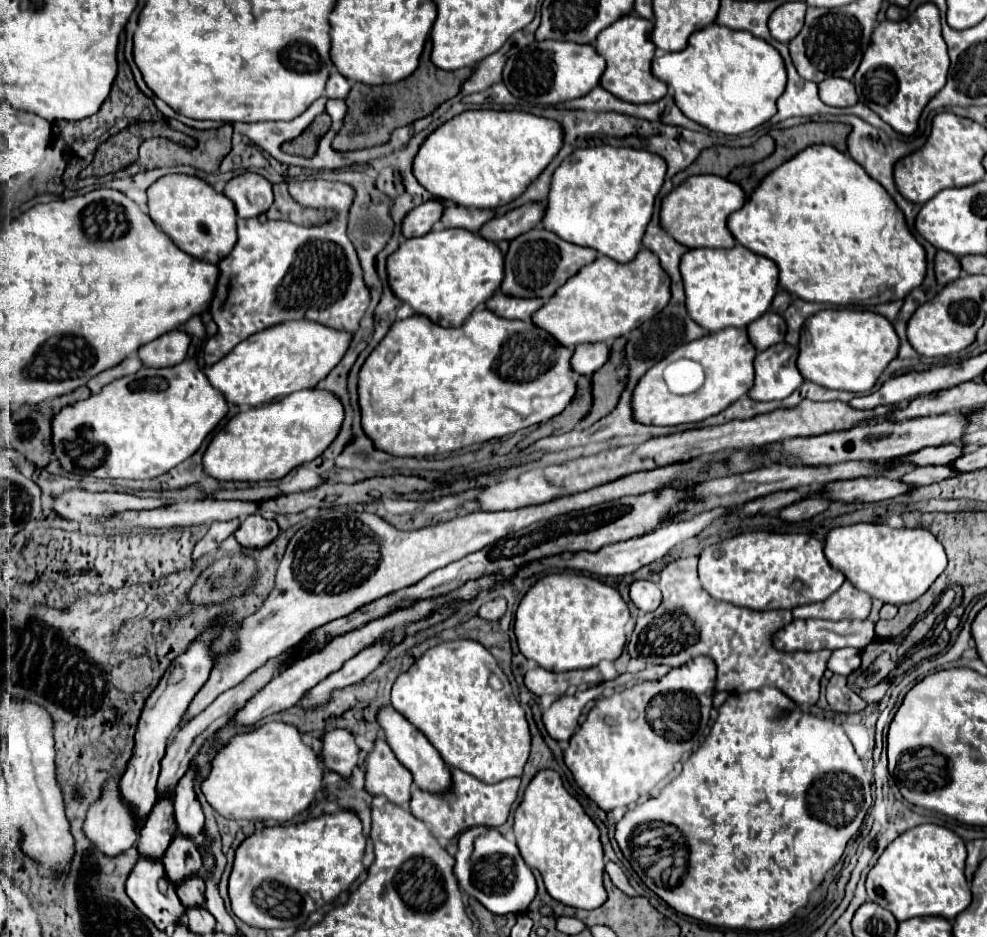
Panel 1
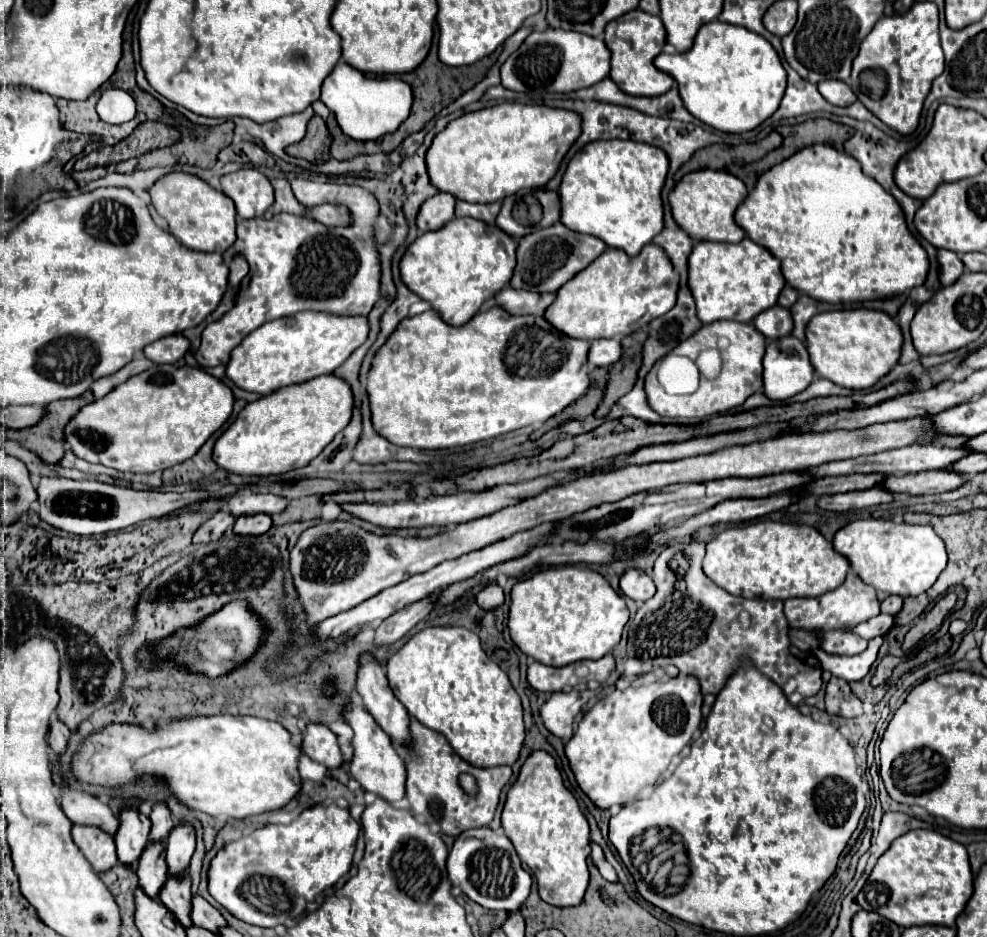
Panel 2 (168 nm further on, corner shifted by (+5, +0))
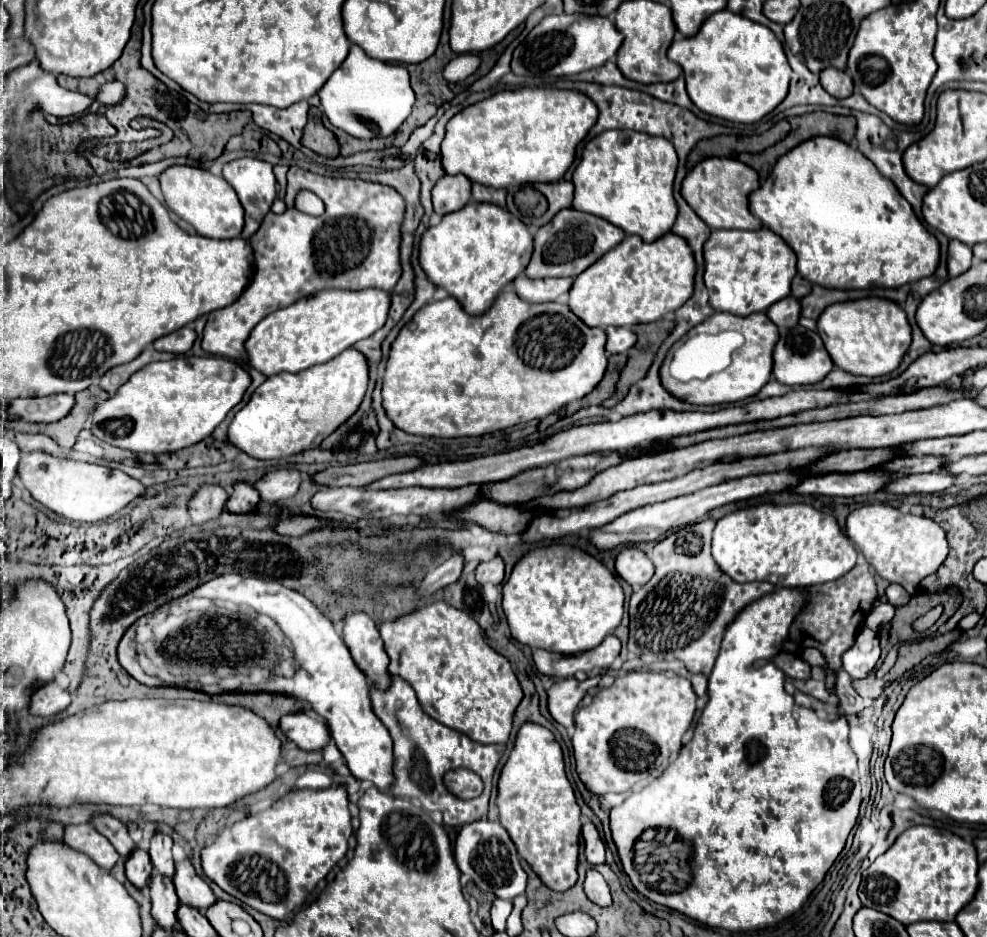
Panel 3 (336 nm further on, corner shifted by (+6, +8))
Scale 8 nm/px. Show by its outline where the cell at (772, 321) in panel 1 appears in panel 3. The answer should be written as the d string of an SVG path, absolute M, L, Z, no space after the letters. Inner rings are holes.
M787 296L779 300L771 310L767 310L767 316L779 326L779 328L791 328L799 324L801 318L801 302L795 296Z

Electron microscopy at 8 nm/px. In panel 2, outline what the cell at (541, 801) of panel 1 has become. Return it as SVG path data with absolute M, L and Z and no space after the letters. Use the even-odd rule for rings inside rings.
M536 750L524 762L518 780L508 790L508 798L502 810L502 828L506 830L510 842L514 844L520 860L534 872L538 882L538 892L544 902L566 908L566 906L578 906L584 900L590 880L586 864L586 858L590 856L590 830L584 814L578 808L576 798L564 788L560 772L556 770L556 762L548 752Z

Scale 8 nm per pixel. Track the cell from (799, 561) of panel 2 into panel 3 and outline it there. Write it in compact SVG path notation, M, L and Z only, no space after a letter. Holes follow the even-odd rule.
M757 504L751 508L743 508L737 512L731 512L717 520L715 532L713 532L713 558L723 568L725 574L729 574L735 582L771 582L777 588L785 586L817 586L831 580L841 578L847 574L855 562L857 562L857 548L853 542L841 532L837 520L821 512L809 504Z

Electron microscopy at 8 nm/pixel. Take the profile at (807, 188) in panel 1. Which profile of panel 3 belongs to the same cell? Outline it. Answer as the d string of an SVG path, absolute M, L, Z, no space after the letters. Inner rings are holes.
M811 138L779 158L773 174L749 196L749 208L795 250L801 276L793 278L791 294L797 298L811 292L813 284L899 288L931 276L939 266L937 238L921 224L897 186L839 138Z

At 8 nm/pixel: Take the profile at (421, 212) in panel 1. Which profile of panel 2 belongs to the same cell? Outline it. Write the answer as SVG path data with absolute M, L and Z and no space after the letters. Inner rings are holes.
M438 192L436 196L428 198L416 216L416 226L422 232L428 230L438 230L442 228L446 222L450 222L454 218L454 202L456 198L452 198L450 194Z

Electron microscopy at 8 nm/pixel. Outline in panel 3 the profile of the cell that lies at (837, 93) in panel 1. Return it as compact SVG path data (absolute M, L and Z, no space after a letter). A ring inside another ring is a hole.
M827 68L819 76L821 76L821 82L823 82L823 88L831 96L849 98L853 94L853 80L851 80L851 76L847 72L837 70L837 68Z

